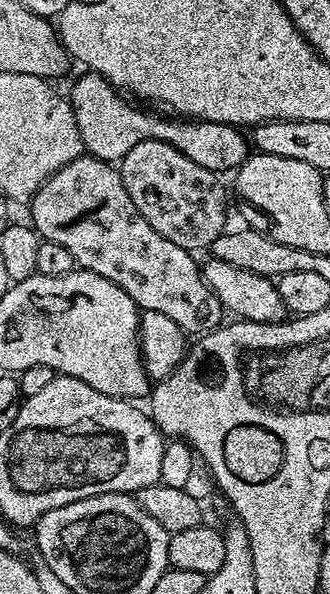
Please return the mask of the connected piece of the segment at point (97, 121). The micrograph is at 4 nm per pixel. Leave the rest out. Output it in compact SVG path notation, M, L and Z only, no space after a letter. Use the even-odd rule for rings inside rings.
M82 71L82 76L67 92L67 99L74 110L75 122L78 123L79 134L82 135L84 151L97 160L120 162L139 142L158 140L167 142L191 158L191 162L203 166L203 170L211 170L218 174L236 173L237 167L251 155L251 140L245 136L240 127L223 122L207 122L192 118L169 118L164 120L153 112L144 112L136 103L130 102L109 81L97 72ZM133 103L133 104L128 104Z

